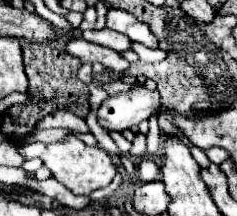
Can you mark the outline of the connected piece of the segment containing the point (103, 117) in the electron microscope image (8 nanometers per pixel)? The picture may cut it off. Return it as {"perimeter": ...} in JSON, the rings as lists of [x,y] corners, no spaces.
{"perimeter":[[[135,87],[127,93],[107,97],[99,107],[99,123],[107,131],[123,131],[137,127],[141,121],[161,113],[159,91]]]}

